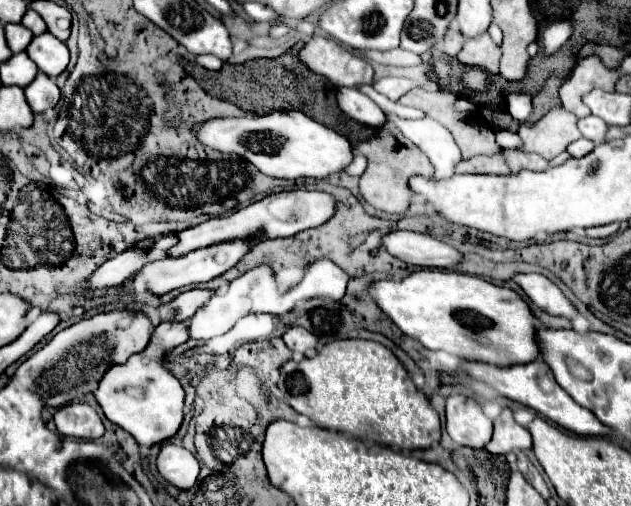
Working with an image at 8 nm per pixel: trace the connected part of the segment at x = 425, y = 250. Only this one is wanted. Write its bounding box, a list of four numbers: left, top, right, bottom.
[383,230,461,268]

